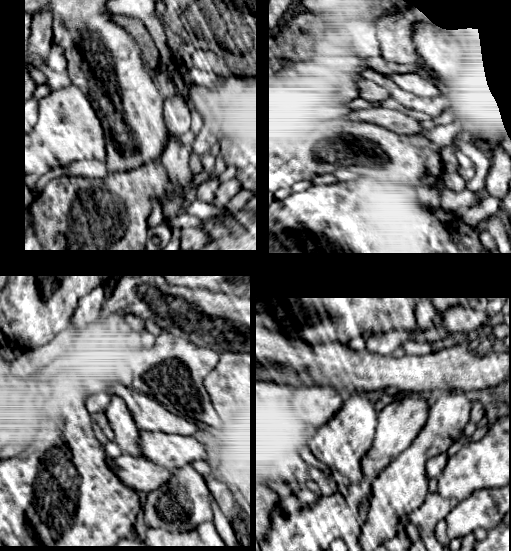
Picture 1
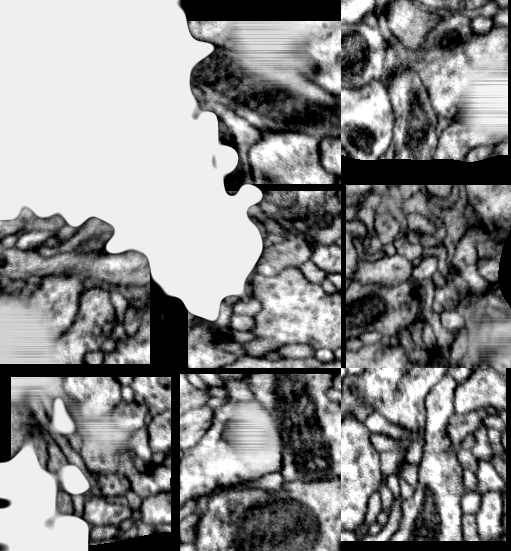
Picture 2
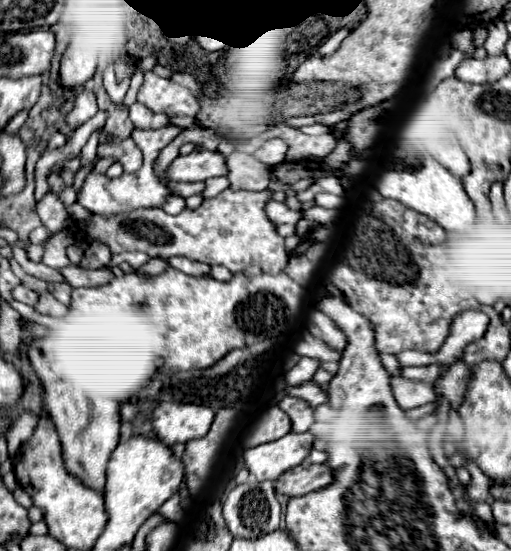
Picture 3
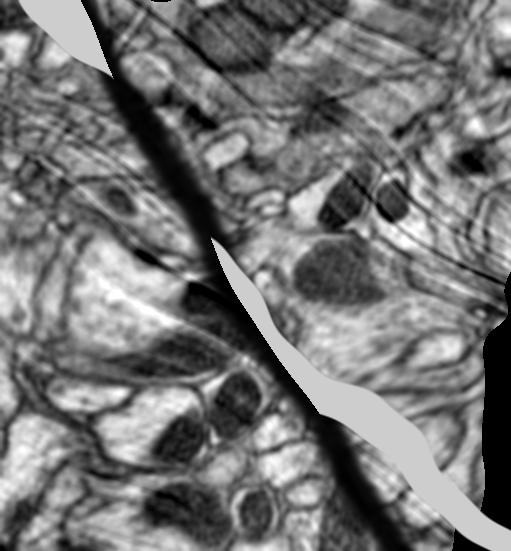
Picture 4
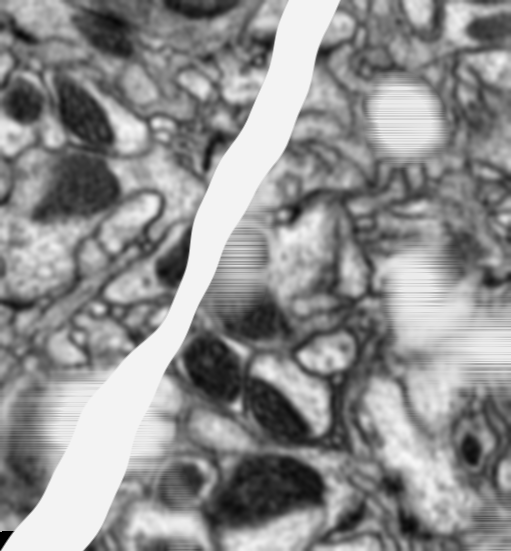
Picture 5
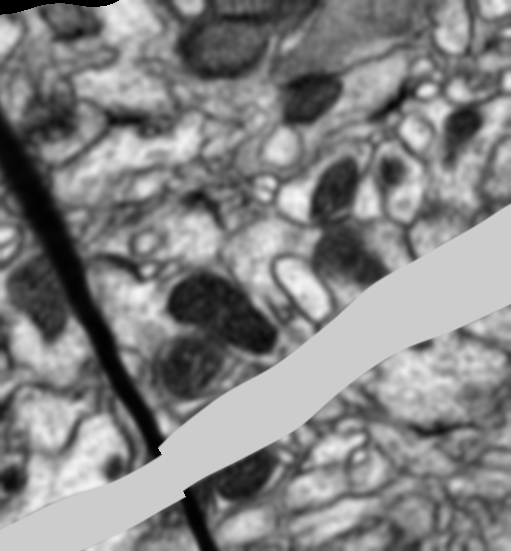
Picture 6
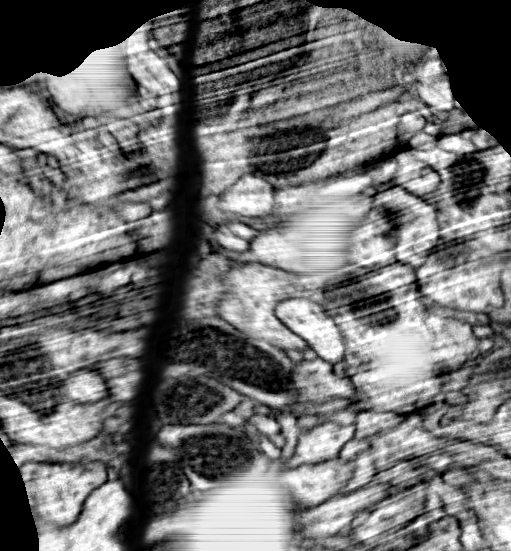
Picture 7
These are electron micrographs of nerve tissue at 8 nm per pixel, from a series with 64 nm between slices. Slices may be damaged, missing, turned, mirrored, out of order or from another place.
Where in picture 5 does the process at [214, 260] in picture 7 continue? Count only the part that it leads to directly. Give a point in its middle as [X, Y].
[198, 161]

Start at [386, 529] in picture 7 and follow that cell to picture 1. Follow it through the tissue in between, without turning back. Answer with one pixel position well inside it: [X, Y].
[138, 474]

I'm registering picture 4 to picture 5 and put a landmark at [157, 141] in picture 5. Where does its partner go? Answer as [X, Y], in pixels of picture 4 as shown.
[273, 216]

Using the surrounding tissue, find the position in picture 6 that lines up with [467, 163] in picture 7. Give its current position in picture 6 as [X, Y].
[461, 117]

